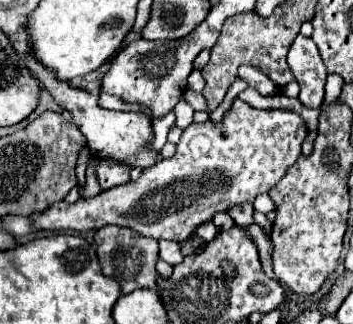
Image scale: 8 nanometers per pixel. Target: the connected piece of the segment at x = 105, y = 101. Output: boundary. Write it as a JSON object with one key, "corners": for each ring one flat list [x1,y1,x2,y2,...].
{"corners":[[103,92,100,93,99,105,109,110,141,112,147,116,151,116,151,110,149,108,125,103,120,97]]}

